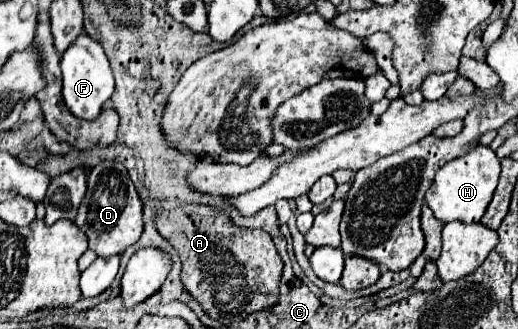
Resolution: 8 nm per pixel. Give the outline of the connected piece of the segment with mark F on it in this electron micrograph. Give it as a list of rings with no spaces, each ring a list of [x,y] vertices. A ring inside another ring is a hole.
[[[82,33],[74,41],[74,45],[70,45],[66,53],[62,55],[60,69],[62,69],[62,99],[66,107],[78,119],[94,121],[114,91],[114,75],[110,71],[104,49],[94,39],[90,39],[86,33]]]

